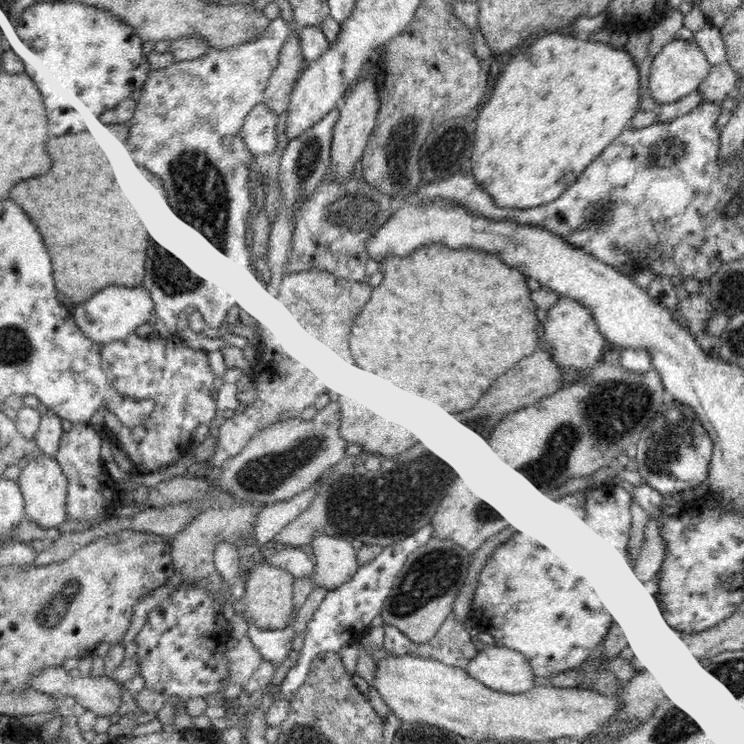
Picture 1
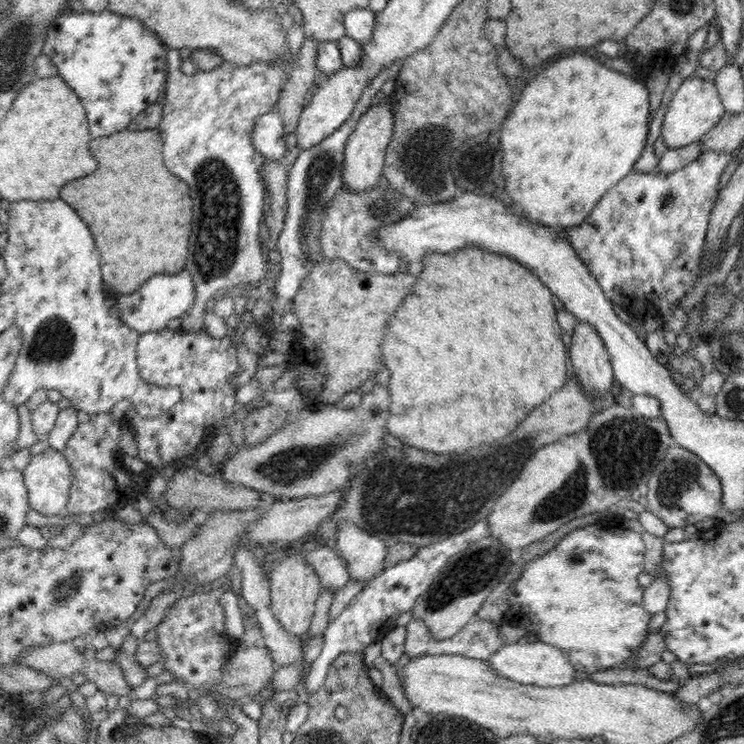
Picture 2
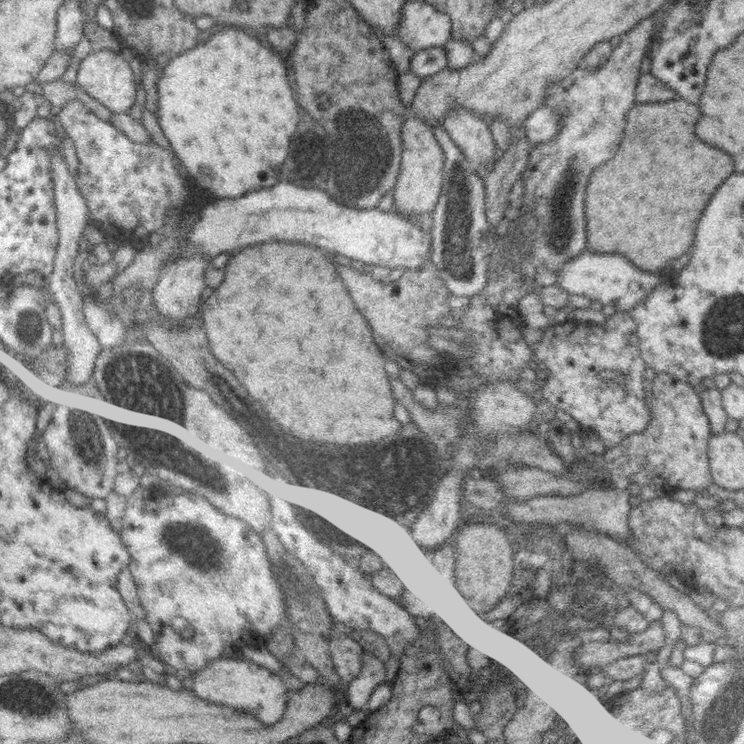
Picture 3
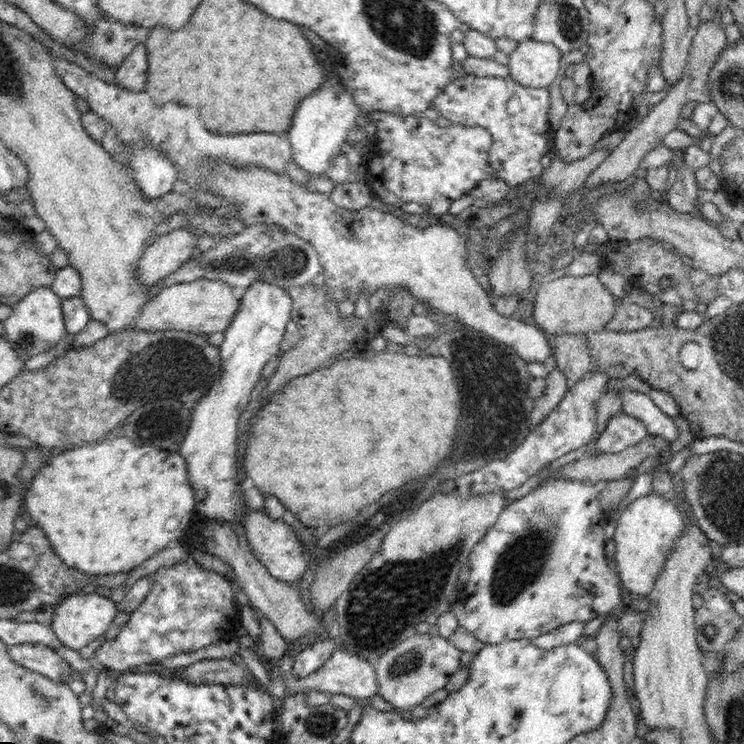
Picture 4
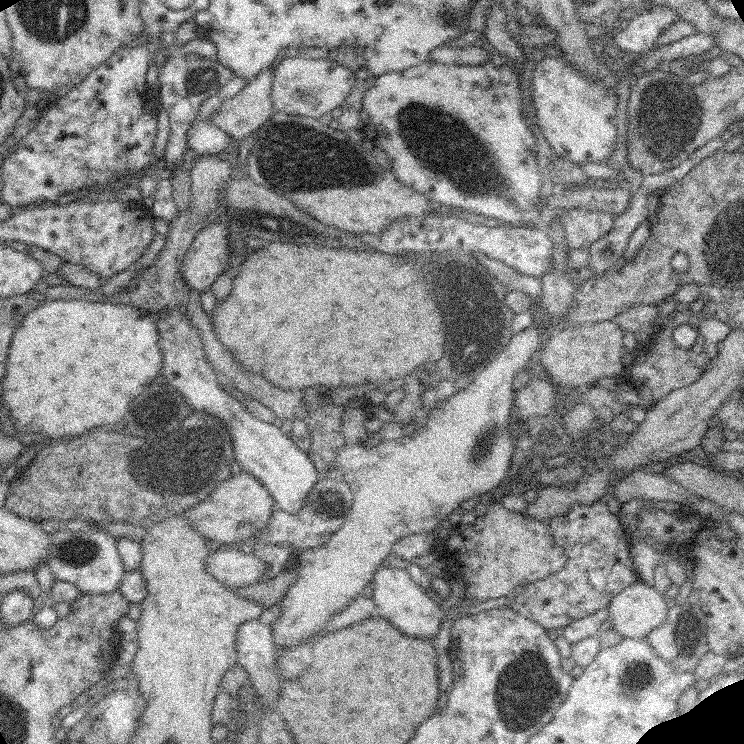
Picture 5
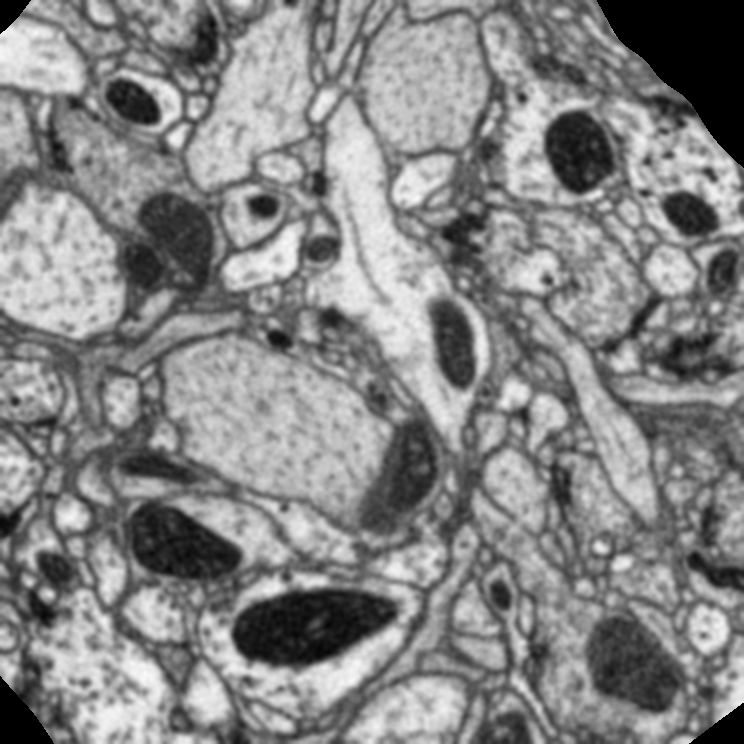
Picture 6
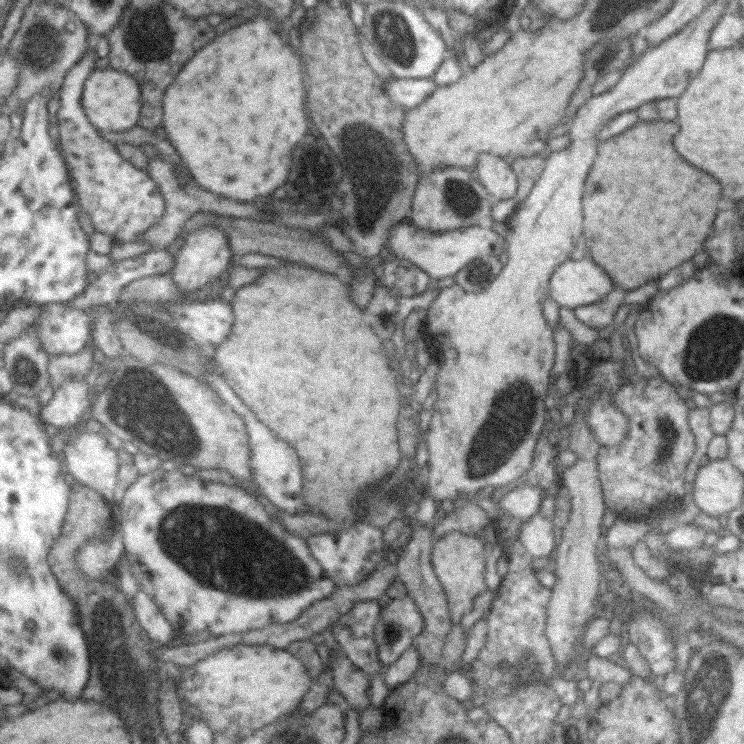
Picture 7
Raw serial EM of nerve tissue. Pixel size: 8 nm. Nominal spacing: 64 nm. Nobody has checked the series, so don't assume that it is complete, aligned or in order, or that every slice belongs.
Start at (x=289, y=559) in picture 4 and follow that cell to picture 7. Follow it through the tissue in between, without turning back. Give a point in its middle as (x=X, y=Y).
(x=205, y=256)

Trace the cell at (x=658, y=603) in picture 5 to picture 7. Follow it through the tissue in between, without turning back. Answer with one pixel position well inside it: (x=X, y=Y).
(x=720, y=489)

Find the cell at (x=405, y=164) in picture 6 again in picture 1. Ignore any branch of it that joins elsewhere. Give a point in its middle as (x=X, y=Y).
(x=112, y=314)

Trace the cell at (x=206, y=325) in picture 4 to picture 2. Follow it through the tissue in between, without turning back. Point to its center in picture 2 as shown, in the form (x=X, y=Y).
(x=363, y=155)

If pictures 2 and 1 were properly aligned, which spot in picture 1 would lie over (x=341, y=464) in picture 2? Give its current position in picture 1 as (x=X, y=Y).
(x=302, y=471)

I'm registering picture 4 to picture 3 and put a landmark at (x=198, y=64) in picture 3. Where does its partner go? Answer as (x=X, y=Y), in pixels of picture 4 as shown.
(x=63, y=537)

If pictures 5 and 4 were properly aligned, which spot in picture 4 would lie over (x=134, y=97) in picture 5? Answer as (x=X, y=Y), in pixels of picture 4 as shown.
(x=260, y=736)

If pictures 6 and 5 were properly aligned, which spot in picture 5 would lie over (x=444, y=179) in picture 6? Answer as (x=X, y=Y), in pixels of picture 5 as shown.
(x=422, y=605)

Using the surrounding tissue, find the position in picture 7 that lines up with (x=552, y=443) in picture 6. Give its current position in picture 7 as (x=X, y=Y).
(x=517, y=562)

